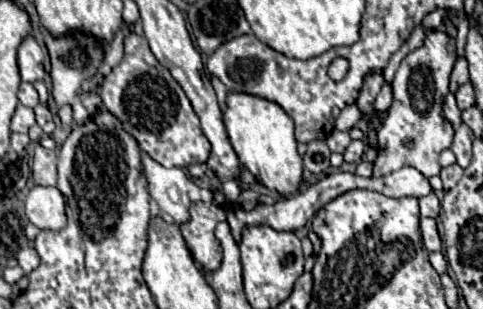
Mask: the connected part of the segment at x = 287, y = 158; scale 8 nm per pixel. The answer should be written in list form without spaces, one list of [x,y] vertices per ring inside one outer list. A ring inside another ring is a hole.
[[[228,90],[224,126],[242,166],[248,168],[268,190],[276,190],[282,194],[298,190],[302,182],[302,158],[296,150],[294,122],[282,110],[282,106],[254,94]]]

